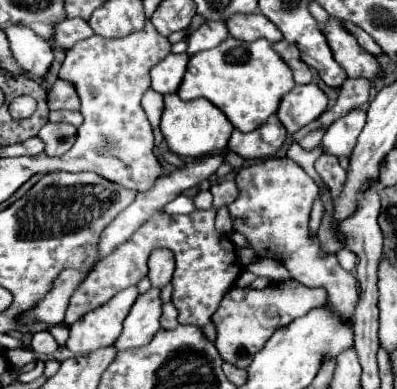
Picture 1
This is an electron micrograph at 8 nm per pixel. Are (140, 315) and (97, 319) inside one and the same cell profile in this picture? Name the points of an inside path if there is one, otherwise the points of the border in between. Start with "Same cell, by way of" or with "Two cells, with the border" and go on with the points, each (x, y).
Two cells, with the border (114, 345), (117, 338), (121, 335), (125, 318), (129, 315), (133, 304), (135, 304), (140, 294)

